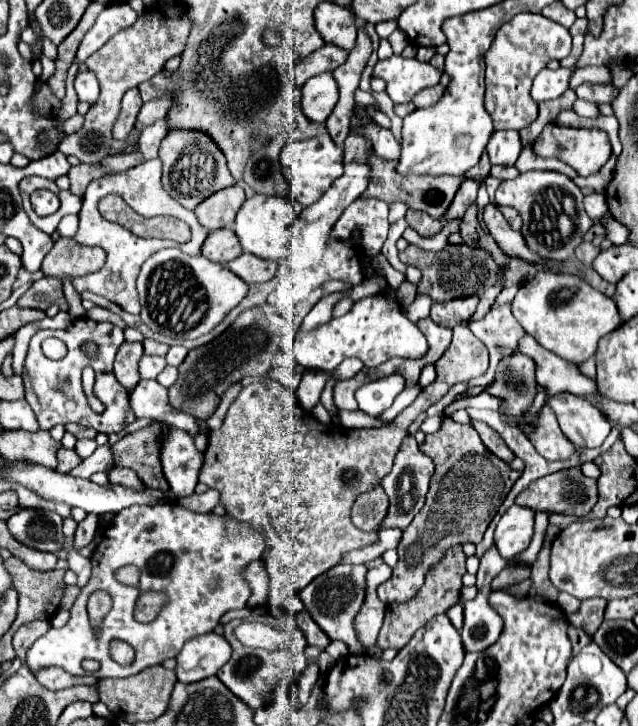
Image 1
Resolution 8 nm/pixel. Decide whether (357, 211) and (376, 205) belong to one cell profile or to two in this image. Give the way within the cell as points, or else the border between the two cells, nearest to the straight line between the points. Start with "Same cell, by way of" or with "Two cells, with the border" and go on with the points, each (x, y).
Same cell, by way of (372, 214)

